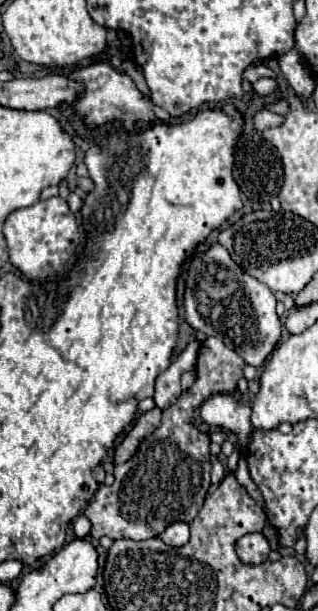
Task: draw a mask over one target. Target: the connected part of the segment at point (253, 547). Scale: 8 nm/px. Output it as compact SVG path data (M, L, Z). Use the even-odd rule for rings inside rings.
M250 532L236 542L236 554L246 564L260 564L268 558L270 546L262 532Z

